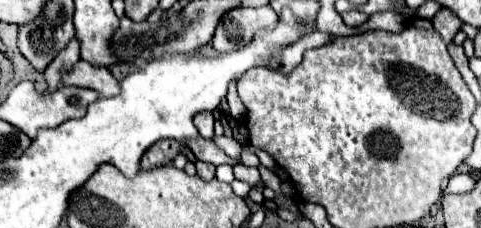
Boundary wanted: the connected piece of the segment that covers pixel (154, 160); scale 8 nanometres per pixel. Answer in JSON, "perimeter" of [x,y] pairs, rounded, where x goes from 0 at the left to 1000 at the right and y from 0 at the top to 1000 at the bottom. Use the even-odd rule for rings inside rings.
{"perimeter":[[[331,614],[293,693],[293,737],[297,746],[314,746],[314,737],[326,737],[326,728],[356,719],[360,693],[376,667],[376,640],[380,632],[368,623],[368,614]]]}

